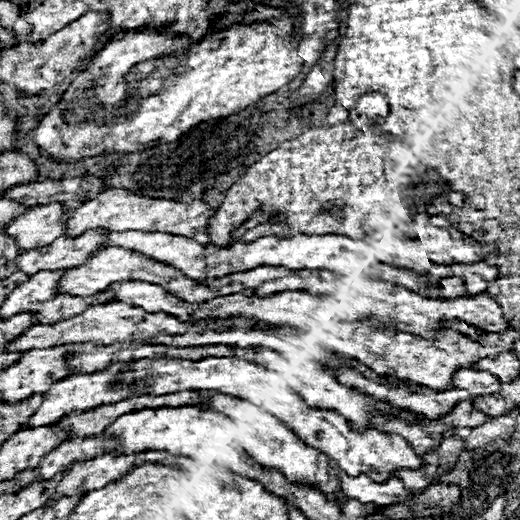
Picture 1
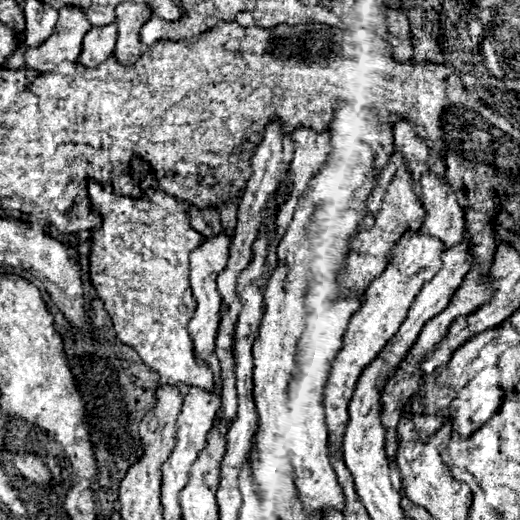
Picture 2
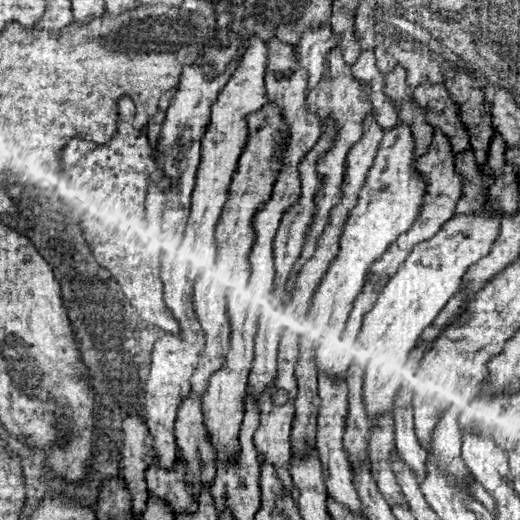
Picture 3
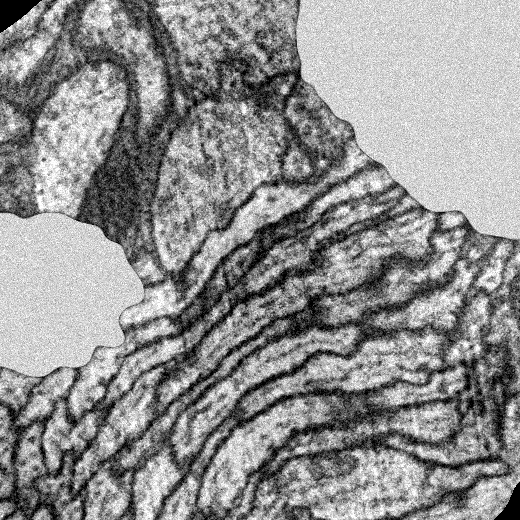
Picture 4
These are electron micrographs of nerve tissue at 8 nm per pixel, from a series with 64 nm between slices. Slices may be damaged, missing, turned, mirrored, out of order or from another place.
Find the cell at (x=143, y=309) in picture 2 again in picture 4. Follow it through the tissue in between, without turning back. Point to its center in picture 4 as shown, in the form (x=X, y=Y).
(x=222, y=151)

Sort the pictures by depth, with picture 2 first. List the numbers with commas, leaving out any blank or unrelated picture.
2, 4, 1, 3

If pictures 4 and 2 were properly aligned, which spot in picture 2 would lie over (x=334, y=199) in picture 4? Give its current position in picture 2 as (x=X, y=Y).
(x=250, y=211)

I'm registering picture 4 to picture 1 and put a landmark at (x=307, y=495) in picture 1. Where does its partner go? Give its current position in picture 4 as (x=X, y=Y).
(x=404, y=426)

